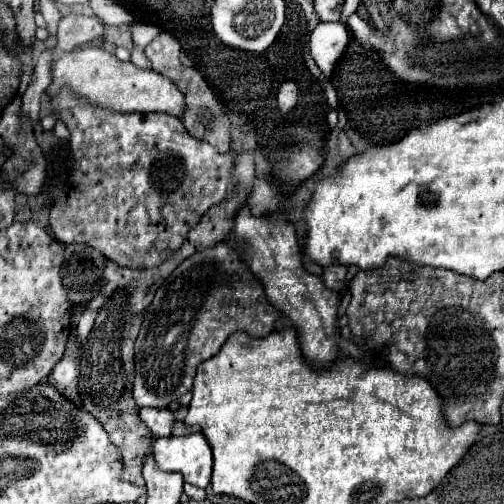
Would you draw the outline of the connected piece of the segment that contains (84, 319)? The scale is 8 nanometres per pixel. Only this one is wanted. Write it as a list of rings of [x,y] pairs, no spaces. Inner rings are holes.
[[[86,309],[86,311],[82,311],[82,315],[80,315],[80,321],[78,321],[78,342],[82,343],[88,337],[88,333],[90,333],[90,329],[92,329],[92,325],[94,325],[94,319],[96,319],[96,313],[92,311],[92,309]]]

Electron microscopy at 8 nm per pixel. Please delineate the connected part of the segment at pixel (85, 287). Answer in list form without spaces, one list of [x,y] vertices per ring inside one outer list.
[[[70,243],[66,245],[64,263],[62,263],[62,283],[68,289],[68,299],[74,305],[88,305],[104,285],[104,267],[106,257],[84,245]]]

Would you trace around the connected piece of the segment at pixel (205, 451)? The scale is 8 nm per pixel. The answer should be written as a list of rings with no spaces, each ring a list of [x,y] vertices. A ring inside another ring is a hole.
[[[202,433],[156,439],[154,457],[162,471],[178,471],[192,485],[210,485],[212,449]]]

